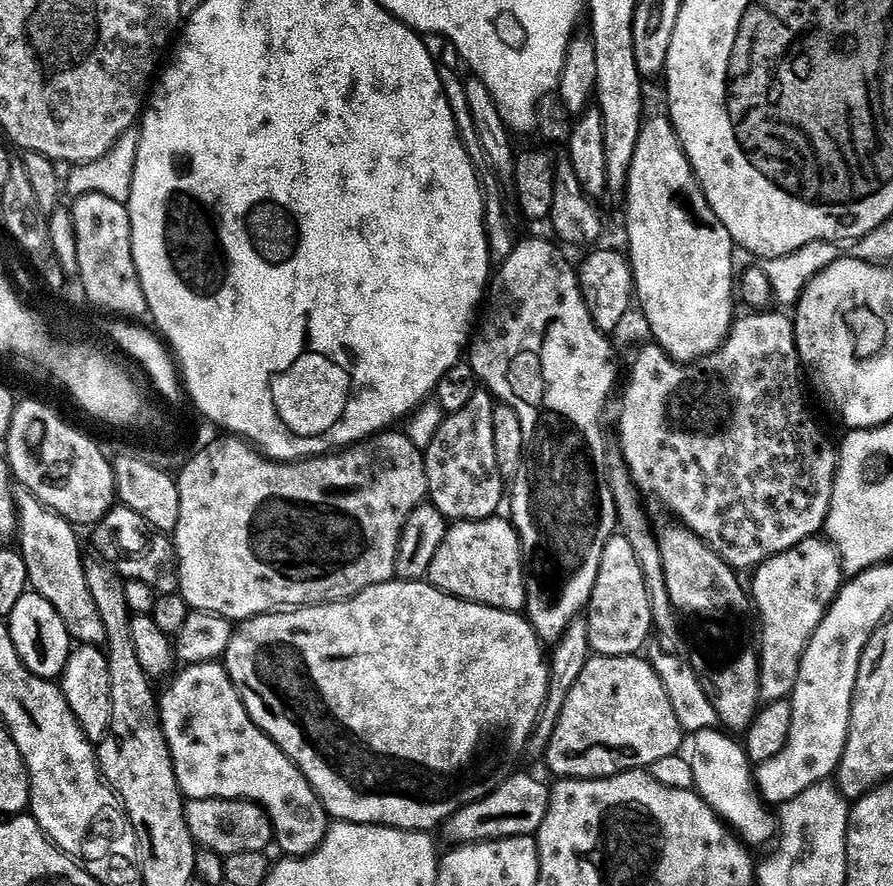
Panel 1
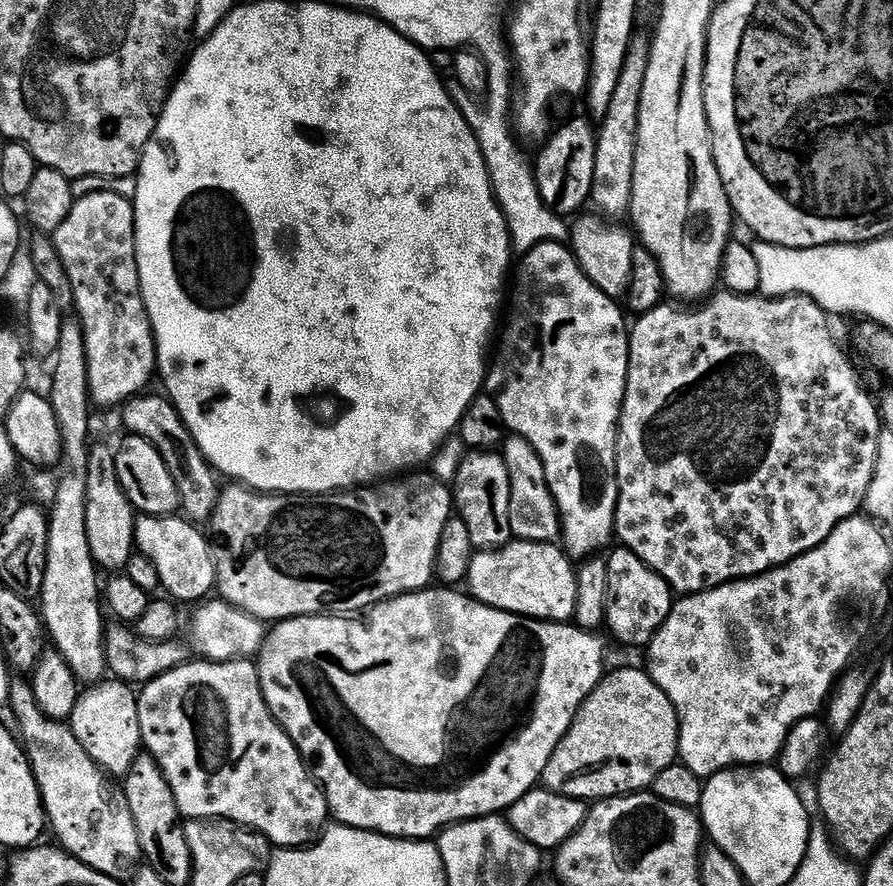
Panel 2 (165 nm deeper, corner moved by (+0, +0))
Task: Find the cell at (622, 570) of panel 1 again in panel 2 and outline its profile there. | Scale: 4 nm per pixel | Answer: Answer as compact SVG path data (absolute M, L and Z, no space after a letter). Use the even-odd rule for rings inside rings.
M623 546L613 547L611 552L612 556L607 557L610 574L607 631L612 631L624 644L647 646L672 612L673 590L638 554Z

